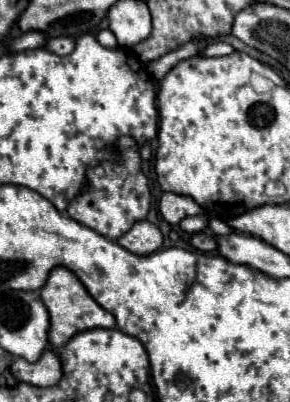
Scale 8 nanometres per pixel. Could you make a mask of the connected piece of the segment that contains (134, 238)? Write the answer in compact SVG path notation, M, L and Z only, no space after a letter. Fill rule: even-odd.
M141 220L117 242L129 252L137 252L137 256L149 256L149 252L157 252L157 248L161 248L163 236L155 224Z

